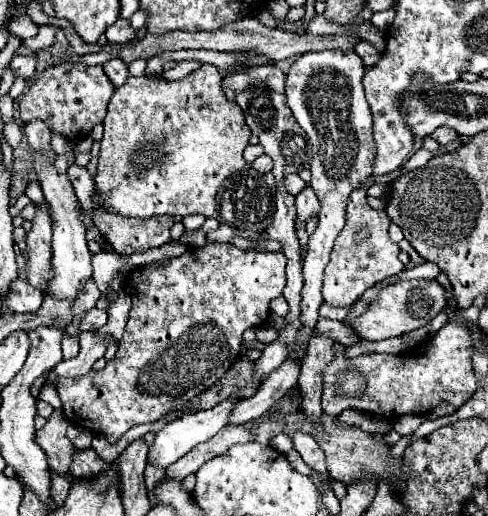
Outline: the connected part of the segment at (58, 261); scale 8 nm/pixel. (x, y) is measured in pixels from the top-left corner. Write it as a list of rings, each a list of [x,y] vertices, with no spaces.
[[[33,151],[33,163],[35,163],[37,177],[39,177],[39,185],[51,207],[51,217],[53,217],[53,259],[51,259],[53,279],[49,285],[49,293],[59,299],[75,299],[79,293],[79,285],[91,277],[91,253],[87,249],[85,225],[79,219],[77,197],[73,193],[73,187],[67,175],[57,173],[53,165],[49,165],[41,153]]]

